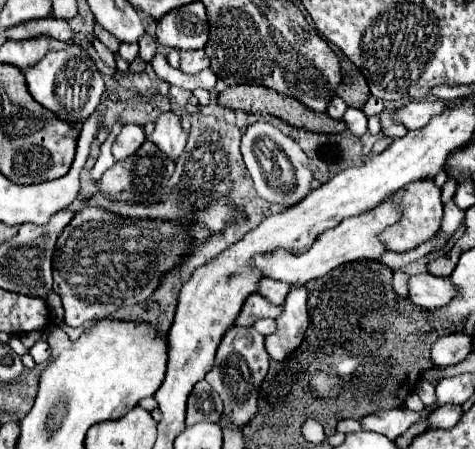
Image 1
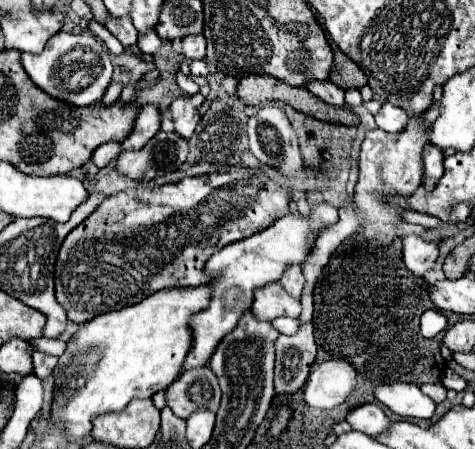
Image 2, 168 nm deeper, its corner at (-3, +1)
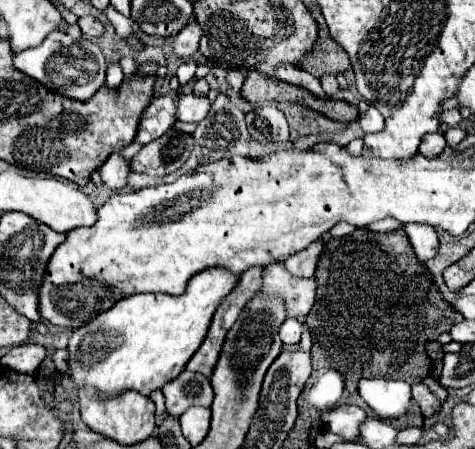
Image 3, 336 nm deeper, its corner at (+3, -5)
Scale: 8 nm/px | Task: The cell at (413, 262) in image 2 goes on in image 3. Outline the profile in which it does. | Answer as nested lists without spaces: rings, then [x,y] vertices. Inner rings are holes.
[[[408,223],[404,225],[408,241],[414,249],[414,255],[420,263],[430,261],[438,251],[438,235],[434,227],[426,227],[422,223]]]

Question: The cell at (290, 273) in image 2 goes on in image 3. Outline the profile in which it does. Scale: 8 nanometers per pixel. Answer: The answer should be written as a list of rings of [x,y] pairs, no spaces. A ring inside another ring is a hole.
[[[314,241],[304,251],[296,253],[294,257],[290,255],[282,263],[284,263],[286,271],[290,271],[294,277],[314,277],[314,269],[316,269],[320,253],[322,253],[322,243]]]

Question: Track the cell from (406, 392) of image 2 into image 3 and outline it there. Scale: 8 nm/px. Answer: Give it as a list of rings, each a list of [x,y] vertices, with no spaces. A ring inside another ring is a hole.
[[[362,379],[360,397],[380,419],[402,419],[410,409],[411,385],[402,380]]]

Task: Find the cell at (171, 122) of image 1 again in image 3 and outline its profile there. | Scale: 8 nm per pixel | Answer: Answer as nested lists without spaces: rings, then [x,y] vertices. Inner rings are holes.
[[[192,93],[182,95],[176,105],[176,119],[184,123],[200,123],[208,115],[210,103],[206,97],[196,97]]]

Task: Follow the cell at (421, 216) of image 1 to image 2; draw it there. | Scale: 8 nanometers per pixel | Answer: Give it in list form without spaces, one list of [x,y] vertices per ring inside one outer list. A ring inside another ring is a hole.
[[[436,145],[424,147],[424,171],[426,171],[428,183],[436,183],[442,177],[442,173],[444,173],[442,161],[444,161],[442,149],[436,149]]]

